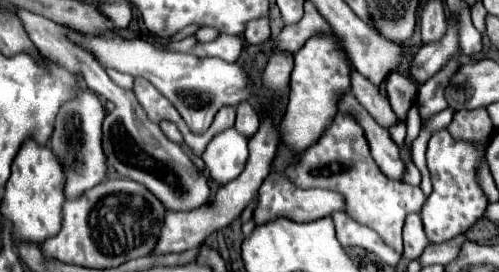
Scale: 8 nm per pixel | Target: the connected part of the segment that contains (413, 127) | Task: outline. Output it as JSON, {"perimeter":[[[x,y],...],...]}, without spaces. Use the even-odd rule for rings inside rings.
{"perimeter":[[[414,102],[412,108],[408,110],[408,118],[406,118],[406,126],[408,126],[408,138],[406,138],[406,142],[408,144],[412,144],[412,140],[418,136],[420,124],[422,124],[422,120],[418,118],[418,102]]]}

